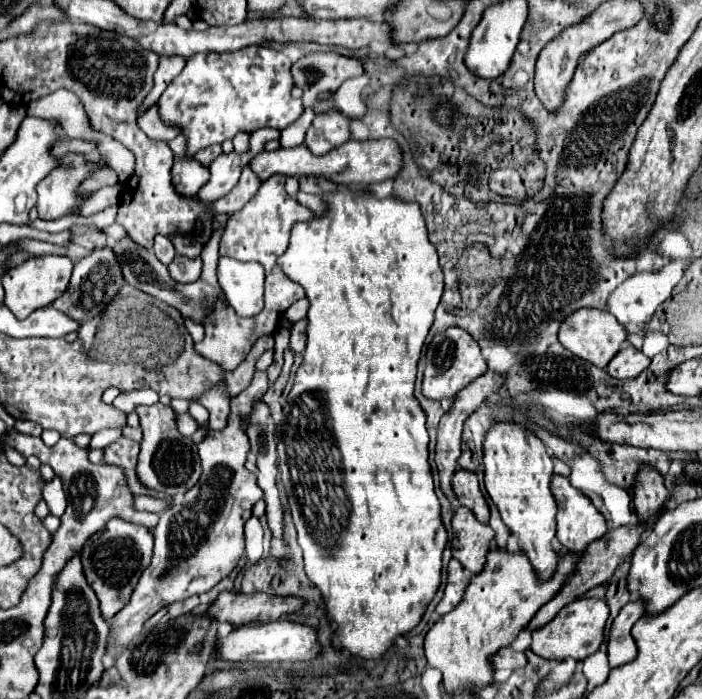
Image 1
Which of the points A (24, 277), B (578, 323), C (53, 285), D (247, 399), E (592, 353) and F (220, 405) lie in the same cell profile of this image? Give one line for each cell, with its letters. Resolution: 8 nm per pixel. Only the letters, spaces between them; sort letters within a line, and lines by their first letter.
A C
B E
D
F

